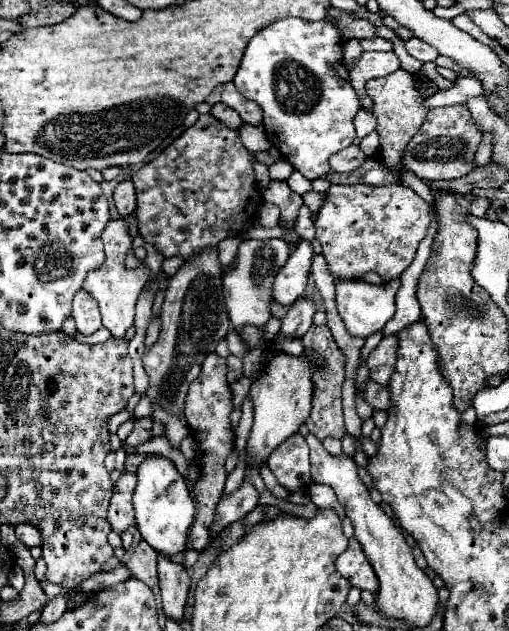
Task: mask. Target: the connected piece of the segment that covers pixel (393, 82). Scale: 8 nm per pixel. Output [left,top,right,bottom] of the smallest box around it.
[366,69,428,171]

